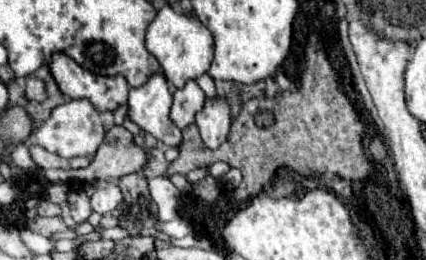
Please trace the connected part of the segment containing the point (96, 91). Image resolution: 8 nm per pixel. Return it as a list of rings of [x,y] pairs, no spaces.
[[[55,53],[51,61],[51,73],[59,89],[71,99],[89,99],[93,107],[103,111],[115,111],[119,105],[127,103],[129,83],[123,75],[101,77],[79,67],[65,53]]]

